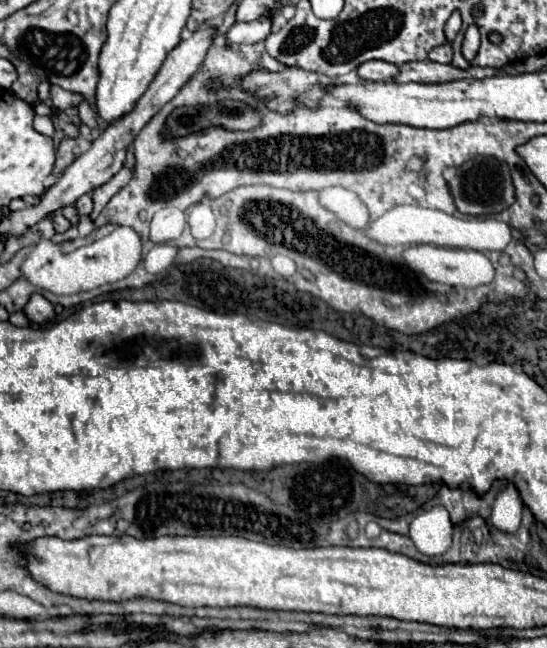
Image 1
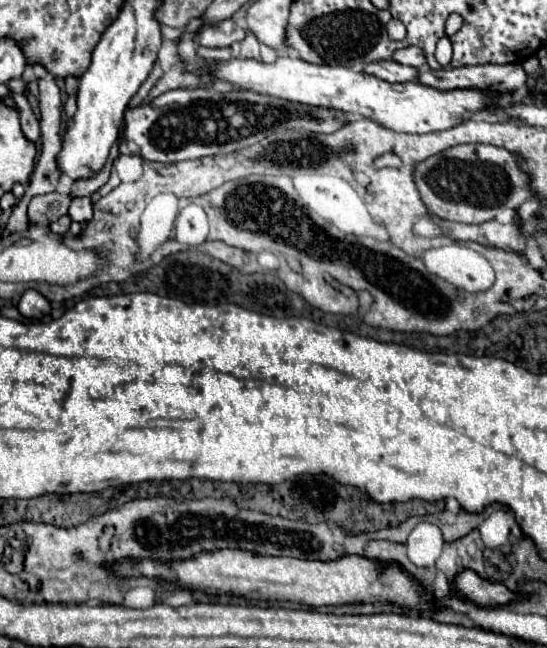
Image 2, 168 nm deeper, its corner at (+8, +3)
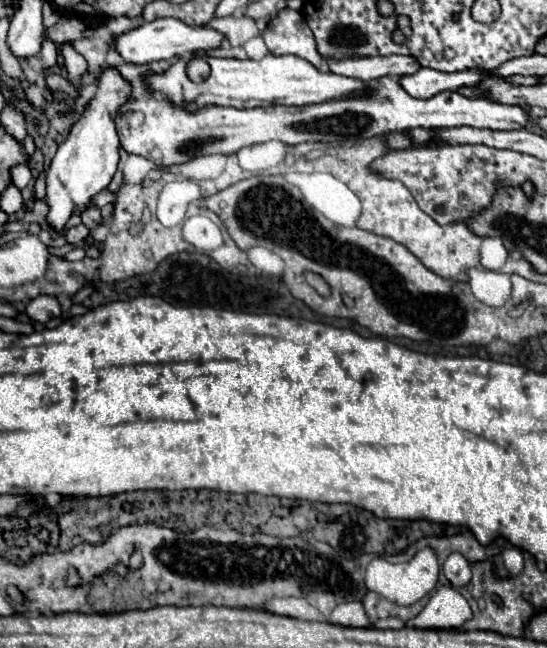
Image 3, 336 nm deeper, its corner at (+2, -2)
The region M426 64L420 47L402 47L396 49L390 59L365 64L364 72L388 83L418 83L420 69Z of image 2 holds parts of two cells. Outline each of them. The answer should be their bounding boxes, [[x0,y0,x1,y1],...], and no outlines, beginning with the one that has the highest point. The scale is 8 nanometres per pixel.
[[392,46,427,69],[364,58,420,83]]

